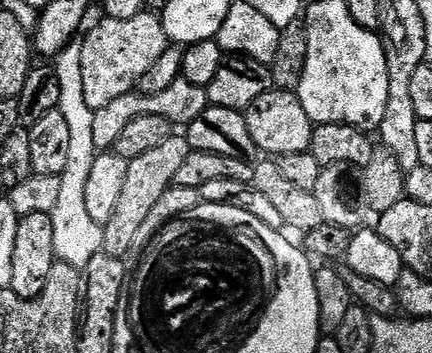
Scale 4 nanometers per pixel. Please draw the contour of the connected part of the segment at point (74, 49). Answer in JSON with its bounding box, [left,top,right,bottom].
[49,44,103,268]

